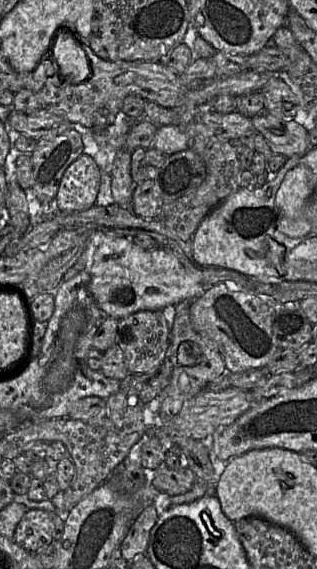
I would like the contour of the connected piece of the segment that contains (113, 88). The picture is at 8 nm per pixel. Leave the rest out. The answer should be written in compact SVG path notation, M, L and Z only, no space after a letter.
M89 45L82 47L90 62L88 80L68 82L60 75L58 68L58 73L48 77L44 87L35 92L41 109L86 128L103 130L114 122L122 110L124 99L130 94L138 94L146 101L166 108L178 108L185 103L186 87L181 84L179 74L161 62L103 60L94 54Z

